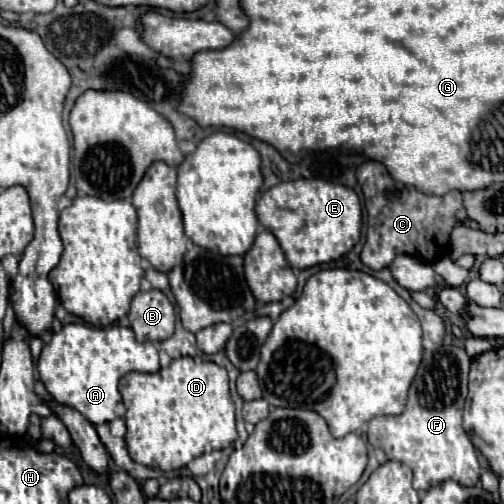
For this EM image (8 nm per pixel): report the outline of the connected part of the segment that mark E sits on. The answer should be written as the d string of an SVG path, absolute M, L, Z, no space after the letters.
M324 179L284 181L268 189L256 203L256 215L274 233L288 263L296 269L340 259L360 239L362 229L362 207L356 191Z

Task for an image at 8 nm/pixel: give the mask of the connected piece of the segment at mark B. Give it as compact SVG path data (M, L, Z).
M150 289L148 293L136 293L128 319L138 341L158 343L172 337L176 313L162 291Z

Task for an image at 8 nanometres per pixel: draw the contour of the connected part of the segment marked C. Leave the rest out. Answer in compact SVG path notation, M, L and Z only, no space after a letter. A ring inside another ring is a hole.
M364 161L356 169L356 179L364 193L364 203L368 209L368 217L372 217L374 225L366 233L366 243L362 249L362 261L370 269L384 269L392 263L392 259L400 253L408 253L420 257L428 263L448 255L448 237L450 231L458 225L456 211L462 207L460 191L450 191L444 197L424 195L416 187L408 187L396 179L392 179L386 167L378 161Z

